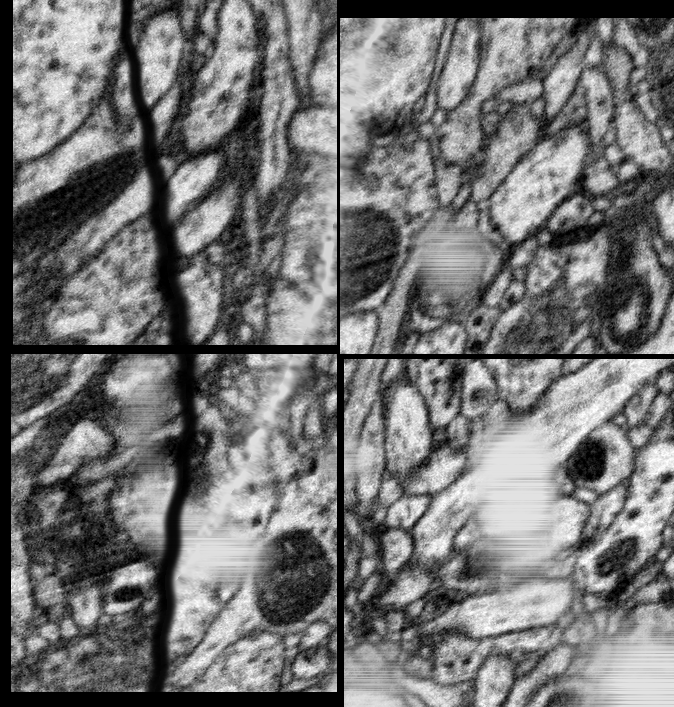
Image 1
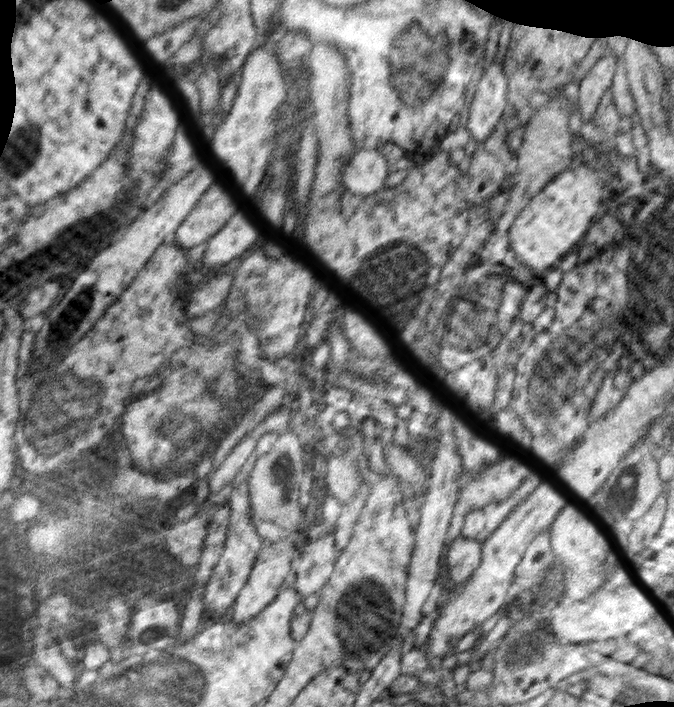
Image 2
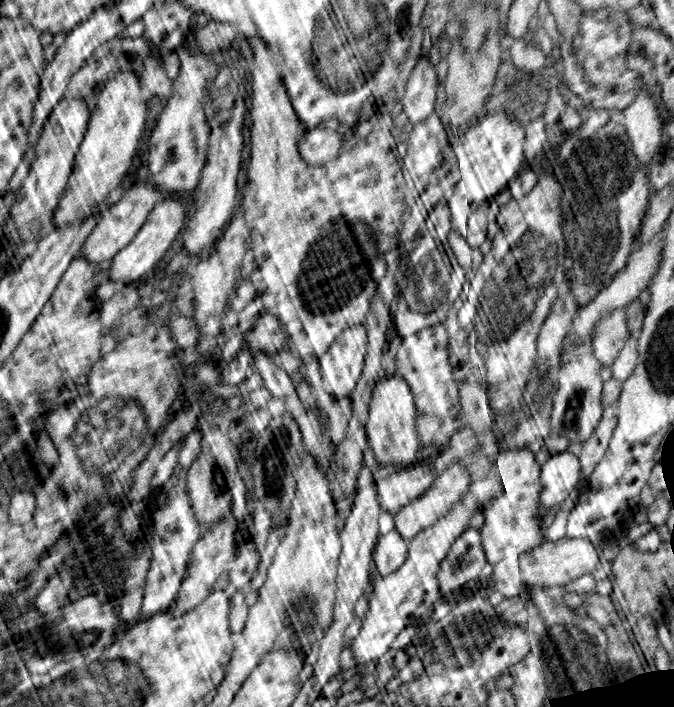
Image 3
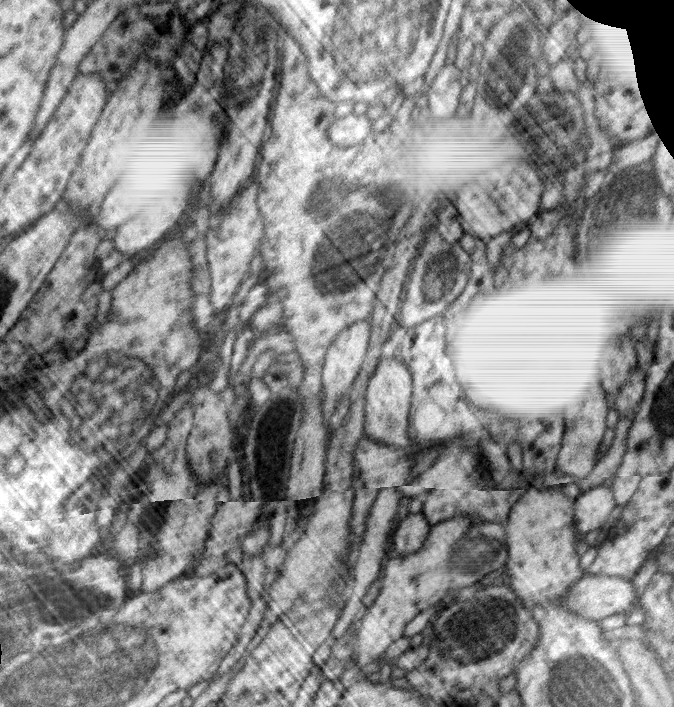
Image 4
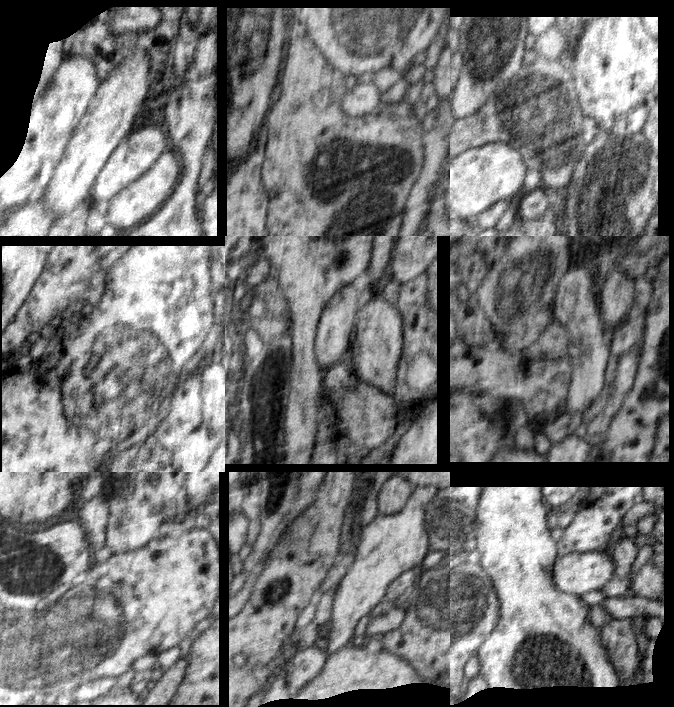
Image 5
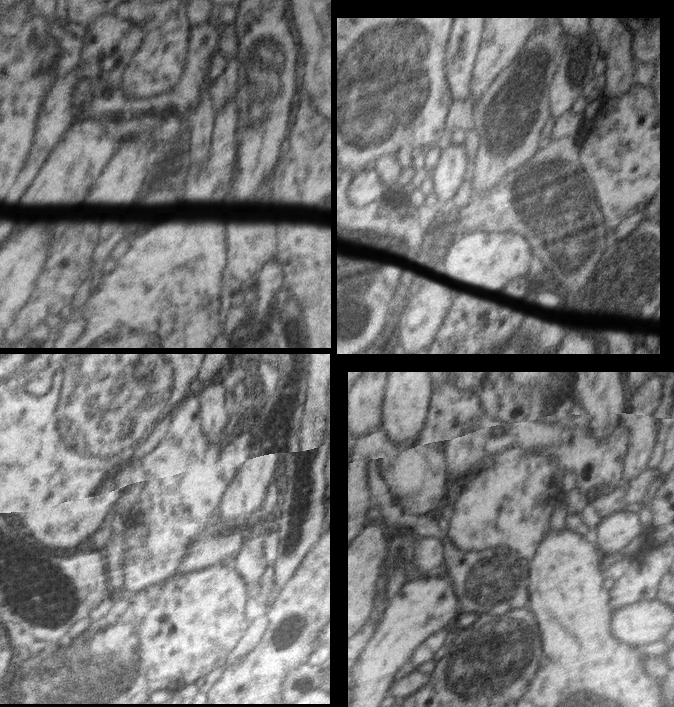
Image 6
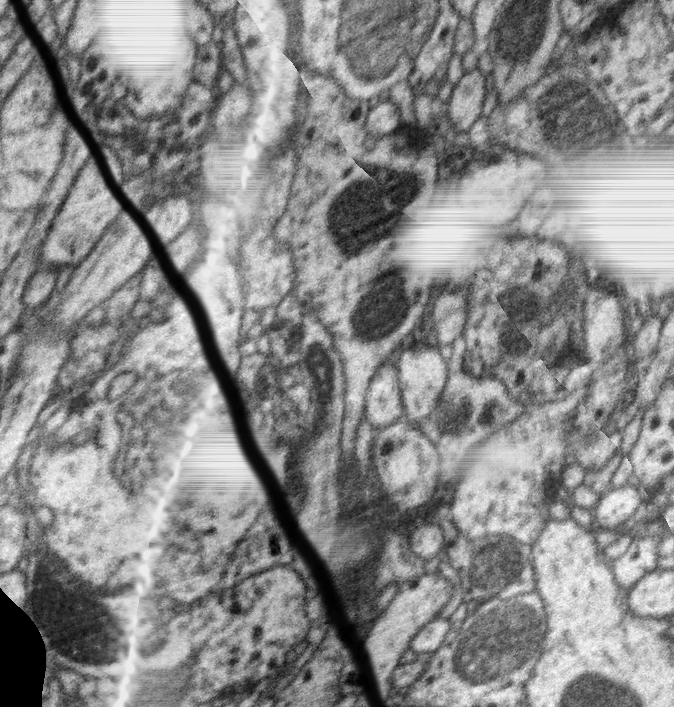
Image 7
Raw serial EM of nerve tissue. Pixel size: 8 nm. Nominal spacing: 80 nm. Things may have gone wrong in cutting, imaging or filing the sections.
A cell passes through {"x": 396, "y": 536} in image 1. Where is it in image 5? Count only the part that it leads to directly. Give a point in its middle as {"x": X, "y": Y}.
{"x": 395, "y": 493}

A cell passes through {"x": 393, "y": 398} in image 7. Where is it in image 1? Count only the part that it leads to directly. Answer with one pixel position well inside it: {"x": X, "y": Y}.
{"x": 352, "y": 344}

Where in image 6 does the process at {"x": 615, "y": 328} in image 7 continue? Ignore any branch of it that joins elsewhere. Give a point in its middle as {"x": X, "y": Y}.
{"x": 600, "y": 386}

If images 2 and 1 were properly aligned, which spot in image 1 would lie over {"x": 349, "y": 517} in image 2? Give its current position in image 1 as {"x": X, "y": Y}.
{"x": 280, "y": 474}

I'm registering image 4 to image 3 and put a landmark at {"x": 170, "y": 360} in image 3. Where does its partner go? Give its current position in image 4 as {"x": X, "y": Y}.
{"x": 173, "y": 333}

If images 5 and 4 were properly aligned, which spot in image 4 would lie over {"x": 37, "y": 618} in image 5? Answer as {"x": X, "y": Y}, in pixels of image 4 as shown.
{"x": 65, "y": 651}

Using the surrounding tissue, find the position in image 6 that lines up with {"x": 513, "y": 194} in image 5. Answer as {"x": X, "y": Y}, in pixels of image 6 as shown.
{"x": 524, "y": 282}

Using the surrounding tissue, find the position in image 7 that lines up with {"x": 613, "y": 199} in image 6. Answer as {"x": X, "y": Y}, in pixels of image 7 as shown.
{"x": 632, "y": 109}

